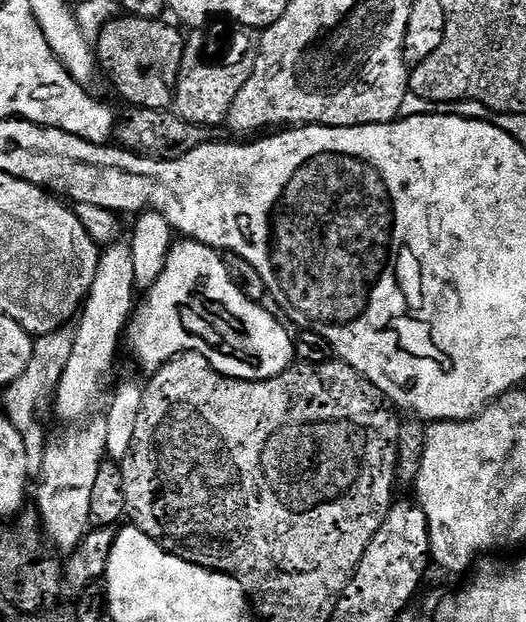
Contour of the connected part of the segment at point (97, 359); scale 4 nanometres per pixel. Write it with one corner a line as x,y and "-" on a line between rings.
107,245
99,253
96,280
92,280
92,288
81,307
77,319
78,330
73,331
72,356
68,356
68,364
52,399
52,410
58,413
60,421
67,422
70,427
59,438
51,437
47,441
42,472
36,478
36,513
40,525
49,541
54,541
63,552
75,550
91,529
92,488
96,485
96,472
100,472
100,464
107,457
108,436
105,417
98,416
91,422
86,421
98,406
102,385
114,366
118,345
123,345
128,323
136,310
132,252
129,245
118,245

